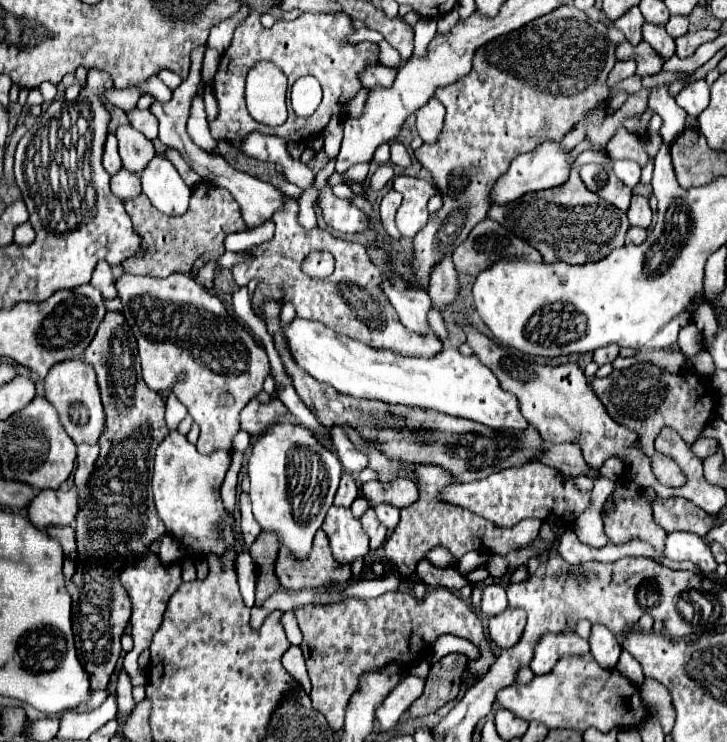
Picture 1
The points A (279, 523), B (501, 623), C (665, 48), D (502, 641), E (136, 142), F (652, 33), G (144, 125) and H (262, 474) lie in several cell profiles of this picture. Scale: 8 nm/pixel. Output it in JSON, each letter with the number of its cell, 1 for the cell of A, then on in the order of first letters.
{"A":1,"B":2,"C":3,"D":2,"E":4,"F":3,"G":5,"H":1}

